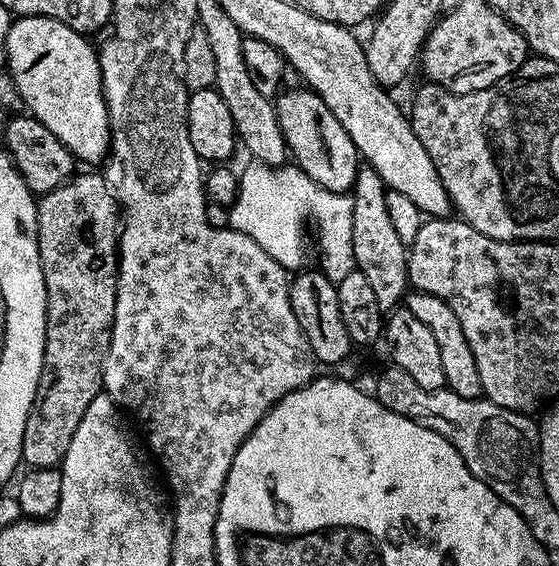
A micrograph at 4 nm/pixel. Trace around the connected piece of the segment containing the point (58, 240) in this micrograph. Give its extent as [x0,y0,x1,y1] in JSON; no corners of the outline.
[21,172,123,469]

